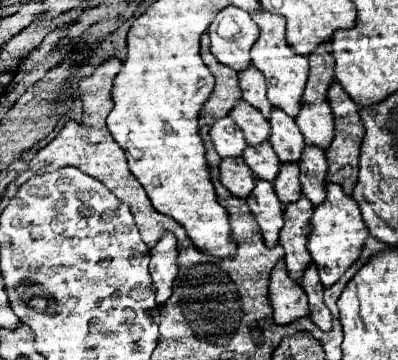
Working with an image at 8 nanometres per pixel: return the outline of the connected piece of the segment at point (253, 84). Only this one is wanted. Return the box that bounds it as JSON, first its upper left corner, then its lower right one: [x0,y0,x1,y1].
[237,64,271,118]

